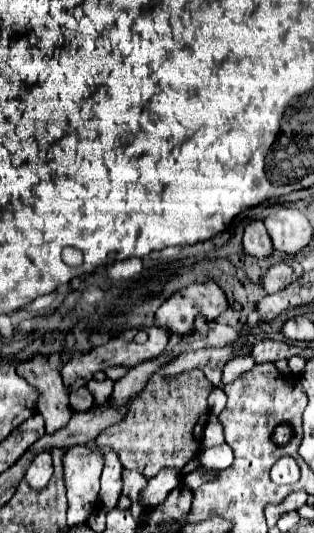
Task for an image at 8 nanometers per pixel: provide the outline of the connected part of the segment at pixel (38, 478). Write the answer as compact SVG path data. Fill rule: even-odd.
M42 451L34 457L32 465L28 467L26 481L30 483L32 489L44 489L52 477L52 473L54 473L52 455L50 455L50 451Z

